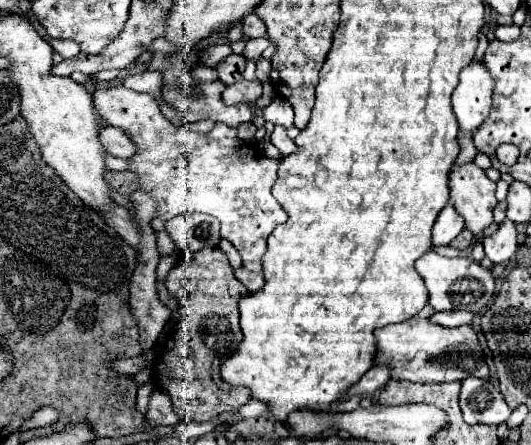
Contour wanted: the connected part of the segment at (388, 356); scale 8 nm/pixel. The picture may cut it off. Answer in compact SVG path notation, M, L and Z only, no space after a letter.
M413 316L411 320L375 330L375 342L375 366L387 366L391 370L391 376L399 380L427 384L465 380L465 374L475 374L483 380L489 378L489 368L485 364L485 356L477 342L473 326L443 328L425 318Z

